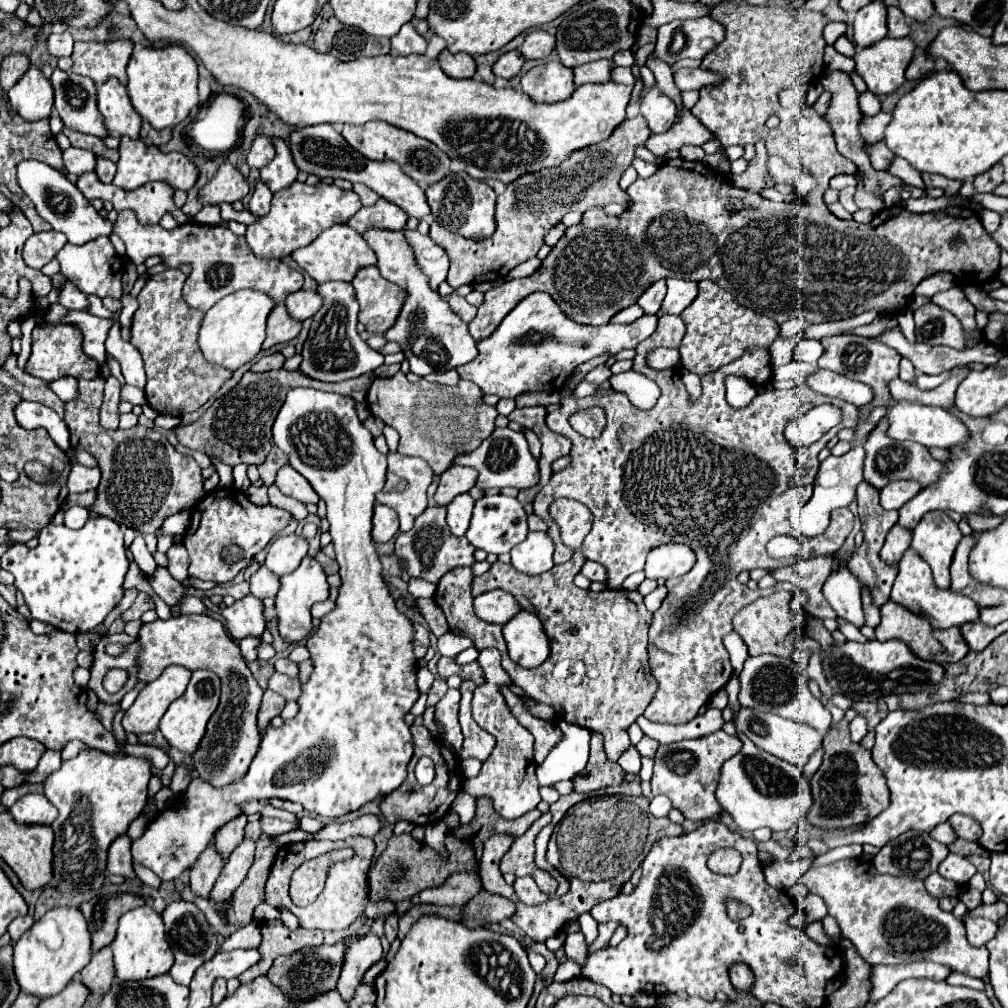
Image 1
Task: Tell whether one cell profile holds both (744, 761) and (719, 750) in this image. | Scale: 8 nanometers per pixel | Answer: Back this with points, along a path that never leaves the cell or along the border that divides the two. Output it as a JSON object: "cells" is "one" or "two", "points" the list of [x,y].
{"cells":"two","points":[[724,812],[723,807],[717,800],[716,789],[721,777],[723,764],[733,758],[735,754],[738,754],[742,748],[742,742],[739,738]]}

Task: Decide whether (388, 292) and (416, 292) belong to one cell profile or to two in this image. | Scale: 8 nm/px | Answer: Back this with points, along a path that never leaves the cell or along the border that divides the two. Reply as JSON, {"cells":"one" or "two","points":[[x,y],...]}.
{"cells":"two","points":[[376,266],[385,280],[400,286],[406,294],[403,307],[397,316],[396,324],[393,324],[393,327],[383,334]]}

